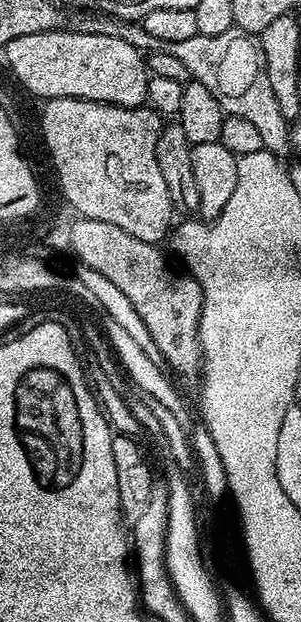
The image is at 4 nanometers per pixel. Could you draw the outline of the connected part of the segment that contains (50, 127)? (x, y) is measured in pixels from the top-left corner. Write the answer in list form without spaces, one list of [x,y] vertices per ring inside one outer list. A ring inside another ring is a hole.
[[[71,96],[47,100],[40,110],[46,113],[43,122],[48,132],[48,141],[58,162],[58,171],[61,172],[66,193],[74,202],[73,211],[87,220],[112,222],[112,226],[128,230],[128,234],[140,242],[158,244],[165,241],[171,231],[176,209],[156,162],[156,138],[160,138],[163,117],[149,106],[125,108]]]

